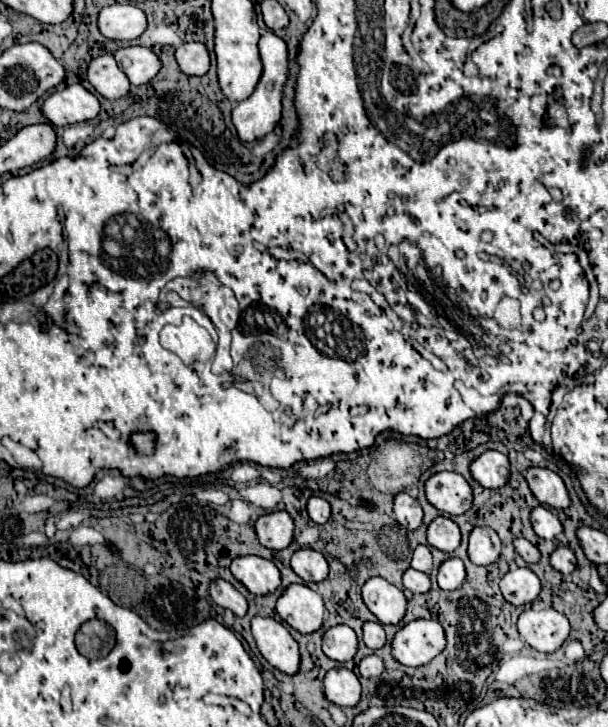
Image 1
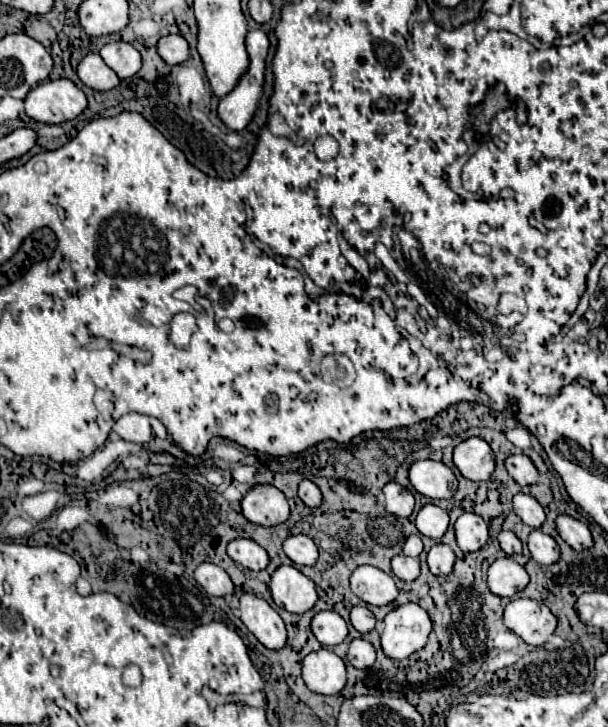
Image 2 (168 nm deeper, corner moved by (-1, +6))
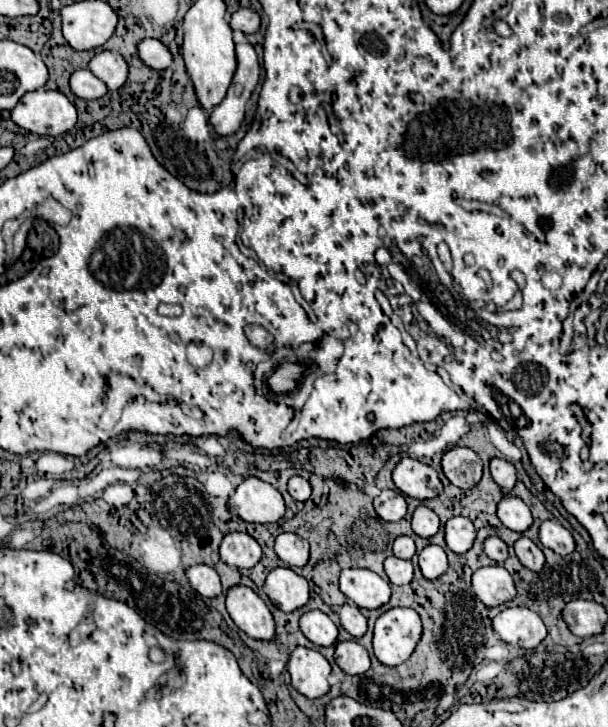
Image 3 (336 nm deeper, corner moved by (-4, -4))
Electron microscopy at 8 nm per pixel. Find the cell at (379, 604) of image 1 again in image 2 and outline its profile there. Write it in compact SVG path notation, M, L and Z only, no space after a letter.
M357 566L349 582L353 594L371 606L385 606L397 598L393 578L375 566Z

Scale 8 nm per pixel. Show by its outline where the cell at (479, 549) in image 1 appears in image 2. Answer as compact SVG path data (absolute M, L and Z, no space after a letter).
M461 514L457 522L453 524L455 528L455 540L457 546L463 552L475 552L485 546L487 540L487 524L483 522L481 516L477 514Z

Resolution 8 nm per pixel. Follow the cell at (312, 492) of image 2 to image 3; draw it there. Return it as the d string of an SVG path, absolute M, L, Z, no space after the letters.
M302 476L290 478L290 482L288 482L288 492L290 492L290 496L292 496L294 500L298 500L298 502L306 502L306 500L312 496L312 488L310 488L308 480L302 478Z

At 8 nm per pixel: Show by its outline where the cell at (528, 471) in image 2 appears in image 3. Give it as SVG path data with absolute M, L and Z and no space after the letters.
M500 458L490 460L490 474L496 480L496 484L500 484L502 488L508 488L508 490L512 490L518 482L518 470L510 462L500 460Z

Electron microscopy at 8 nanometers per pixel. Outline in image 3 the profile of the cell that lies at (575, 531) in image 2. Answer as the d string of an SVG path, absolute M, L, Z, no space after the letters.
M556 520L542 522L542 526L540 526L540 542L546 548L554 550L556 554L572 554L574 548L576 548L576 542L574 542L572 534L562 524L558 524Z

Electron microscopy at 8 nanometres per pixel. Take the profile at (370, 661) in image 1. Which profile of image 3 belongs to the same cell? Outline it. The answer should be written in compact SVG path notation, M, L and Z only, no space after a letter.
M354 640L338 642L334 656L336 656L336 664L346 674L352 674L352 676L360 676L370 668L370 656L368 656L366 648Z

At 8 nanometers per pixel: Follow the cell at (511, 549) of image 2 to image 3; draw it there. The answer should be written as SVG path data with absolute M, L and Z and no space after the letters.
M488 538L486 542L484 542L484 552L492 558L492 560L496 560L496 562L504 562L504 558L508 558L508 546L506 546L506 542L504 540L500 540L500 538Z

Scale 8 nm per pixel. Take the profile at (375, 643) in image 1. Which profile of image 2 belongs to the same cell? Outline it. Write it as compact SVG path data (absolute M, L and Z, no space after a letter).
M353 606L349 612L349 620L351 620L351 626L361 634L375 628L375 618L365 606Z

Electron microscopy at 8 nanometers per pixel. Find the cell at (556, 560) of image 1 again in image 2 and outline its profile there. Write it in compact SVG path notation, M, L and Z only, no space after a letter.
M533 530L527 536L527 548L537 564L555 564L559 560L557 542L539 530Z

